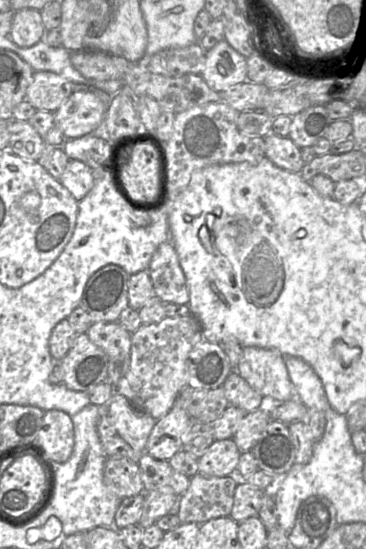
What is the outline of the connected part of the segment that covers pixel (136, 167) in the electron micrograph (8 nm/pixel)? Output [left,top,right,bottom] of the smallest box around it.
[121,143,161,203]

